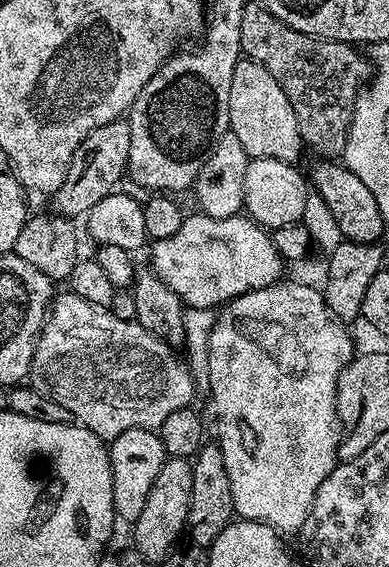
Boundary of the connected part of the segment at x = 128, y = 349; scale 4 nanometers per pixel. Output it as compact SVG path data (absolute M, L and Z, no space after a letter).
M68 290L62 291L63 294L54 295L51 301L51 307L47 313L45 327L43 329L43 352L45 348L45 357L40 357L39 368L41 364L41 381L36 381L35 387L45 396L49 396L55 402L59 402L59 406L63 406L69 412L70 417L81 427L91 430L99 439L106 442L114 440L119 434L123 434L123 430L135 430L136 428L160 429L162 422L166 420L172 412L180 408L190 407L194 403L194 390L192 384L192 376L189 368L182 357L176 356L174 349L166 344L155 334L151 334L147 330L143 330L143 326L139 326L136 320L124 321L117 318L109 308L97 308L91 302L83 302L83 298L79 298L75 293Z

